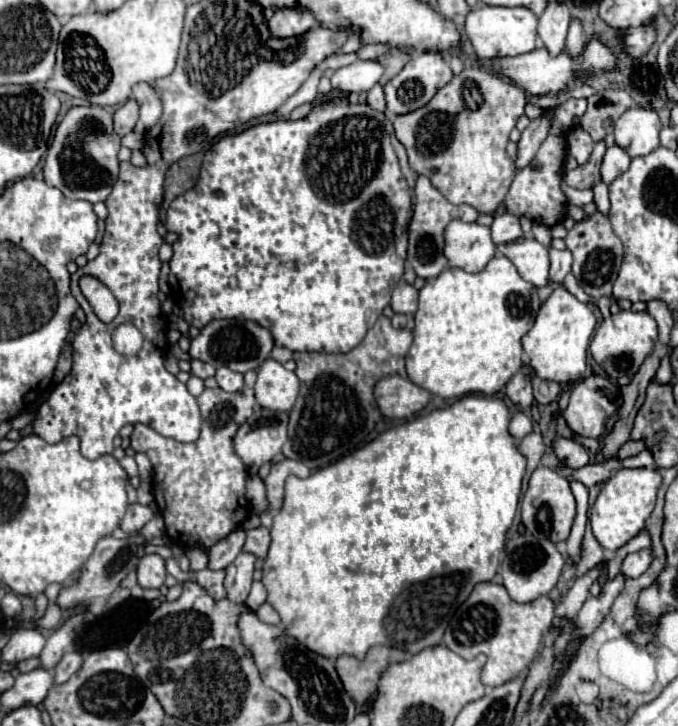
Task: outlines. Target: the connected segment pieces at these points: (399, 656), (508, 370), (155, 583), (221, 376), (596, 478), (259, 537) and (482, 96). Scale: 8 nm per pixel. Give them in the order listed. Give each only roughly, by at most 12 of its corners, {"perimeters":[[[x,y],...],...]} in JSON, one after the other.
{"perimeters":[[[373,646],[363,660],[339,656],[337,674],[355,704],[365,704],[389,664],[405,652]],[[495,256],[419,292],[411,382],[497,394],[519,372],[537,288]],[[147,554],[137,564],[141,588],[165,584],[165,560]],[[217,368],[215,378],[225,392],[243,388],[243,374]],[[621,462],[587,464],[583,468],[559,466],[557,472],[587,488],[605,482]],[[267,528],[246,529],[243,550],[265,558],[269,550]],[[483,68],[393,118],[451,204],[497,212],[525,90]]]}

